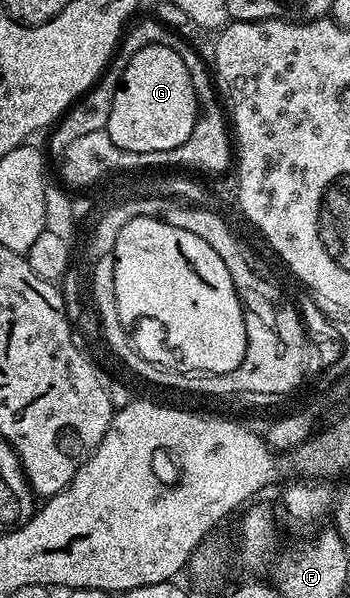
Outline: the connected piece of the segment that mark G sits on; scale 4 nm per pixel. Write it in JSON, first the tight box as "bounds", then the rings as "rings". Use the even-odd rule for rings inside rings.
{"bounds":[107,43,199,153],"rings":[[[152,43],[135,53],[131,61],[119,72],[119,82],[115,101],[111,105],[111,117],[107,128],[111,141],[119,145],[119,149],[127,149],[131,153],[159,153],[167,149],[175,149],[191,137],[197,128],[199,104],[197,90],[193,87],[191,73],[187,73],[187,65],[183,65],[183,57],[175,53],[167,45]]]}

